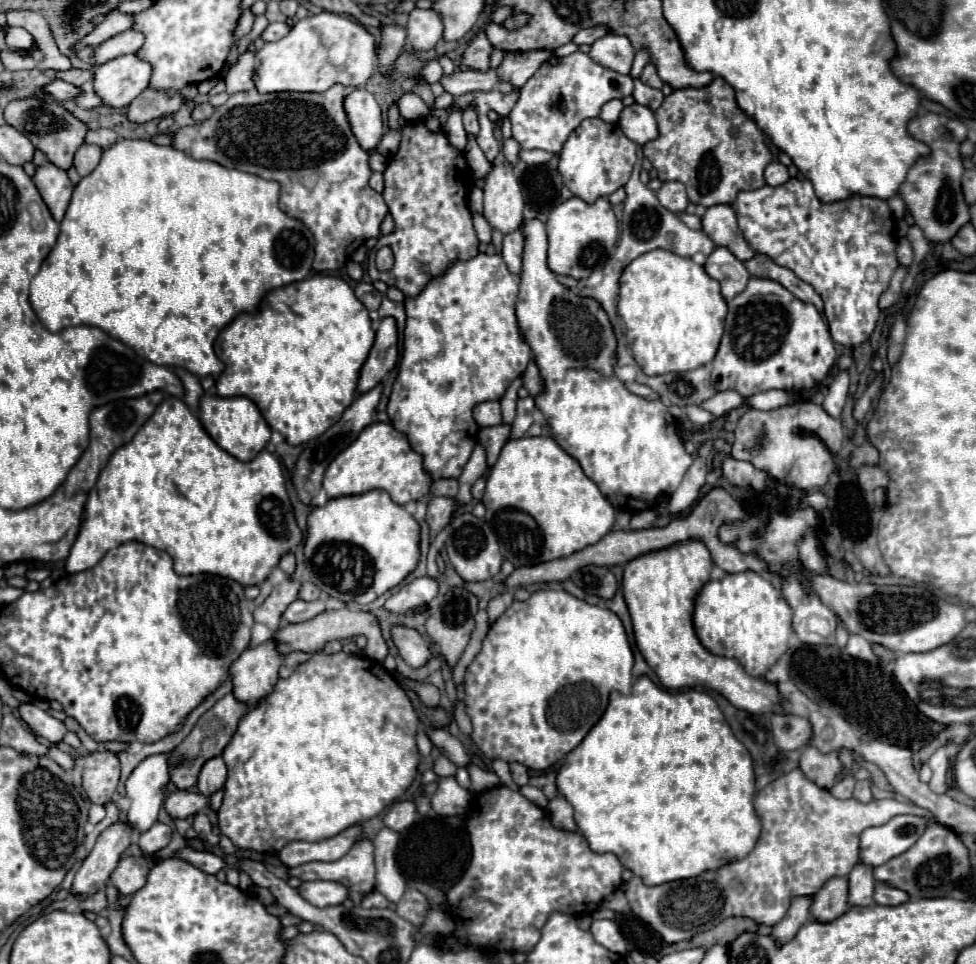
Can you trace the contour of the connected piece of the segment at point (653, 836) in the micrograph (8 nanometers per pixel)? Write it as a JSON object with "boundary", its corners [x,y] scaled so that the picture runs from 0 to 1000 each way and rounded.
{"boundary":[[[657,700],[651,706],[649,717],[644,721],[636,721],[632,717],[628,717],[624,721],[624,731],[622,731],[618,744],[608,752],[608,756],[599,762],[599,767],[593,771],[593,775],[589,775],[577,787],[573,802],[571,802],[571,808],[569,808],[569,814],[573,818],[573,825],[577,825],[587,835],[589,854],[591,854],[593,862],[597,864],[597,868],[601,870],[603,879],[610,885],[632,887],[632,891],[638,895],[638,899],[649,904],[649,908],[657,910],[659,916],[663,916],[663,918],[677,918],[677,916],[692,914],[692,912],[712,910],[724,901],[733,901],[733,899],[739,899],[747,893],[761,891],[772,881],[772,877],[778,868],[778,850],[776,850],[774,839],[772,839],[774,806],[772,806],[769,783],[763,777],[763,773],[753,767],[753,762],[751,762],[749,754],[745,752],[741,740],[737,738],[735,729],[721,717],[713,715],[683,717],[683,715],[677,715],[677,713],[669,711],[669,706],[663,700]]]}

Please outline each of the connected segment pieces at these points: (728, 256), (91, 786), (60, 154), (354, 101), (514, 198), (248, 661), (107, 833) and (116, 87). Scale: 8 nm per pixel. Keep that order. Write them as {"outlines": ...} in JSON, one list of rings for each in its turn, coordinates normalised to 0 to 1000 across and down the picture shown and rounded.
{"outlines":[[[[745,256],[731,258],[731,262],[724,267],[722,281],[739,294],[739,306],[745,312],[757,306],[767,291],[767,281],[763,279],[761,271],[757,271]]],[[[97,779],[87,785],[85,818],[93,833],[108,835],[114,831],[122,812],[122,787],[114,779]]],[[[44,96],[26,101],[26,103],[13,103],[5,111],[5,126],[7,126],[7,130],[15,132],[19,138],[30,142],[34,152],[44,157],[48,161],[48,165],[54,171],[58,171],[60,175],[73,173],[75,159],[79,157],[79,152],[85,148],[85,144],[89,140],[89,130],[85,126],[81,126],[77,119],[73,119],[60,105],[56,107],[56,103],[52,103]]],[[[362,92],[353,101],[353,117],[356,117],[360,136],[366,142],[368,150],[374,157],[382,155],[392,140],[390,113],[384,101],[374,92]]],[[[505,171],[497,184],[495,225],[515,244],[536,231],[536,200],[524,171]]],[[[278,661],[265,669],[253,671],[237,690],[239,719],[245,727],[261,731],[269,721],[278,719],[284,709],[284,698],[290,688],[290,679],[284,665]]],[[[120,852],[101,866],[95,883],[89,887],[77,908],[73,924],[79,928],[79,933],[87,933],[99,922],[108,920],[114,904],[120,899],[124,887],[134,877],[136,862],[138,860],[132,854]]],[[[124,57],[97,72],[95,90],[108,109],[126,111],[153,90],[155,74],[155,65],[142,57]]]]}

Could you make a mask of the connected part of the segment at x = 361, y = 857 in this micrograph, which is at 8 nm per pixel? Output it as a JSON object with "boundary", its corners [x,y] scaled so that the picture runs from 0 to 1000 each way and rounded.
{"boundary":[[[368,870],[360,883],[337,895],[321,893],[304,899],[296,899],[296,908],[308,914],[343,914],[358,922],[364,939],[370,939],[372,926],[382,924],[384,920],[384,879],[380,870]]]}

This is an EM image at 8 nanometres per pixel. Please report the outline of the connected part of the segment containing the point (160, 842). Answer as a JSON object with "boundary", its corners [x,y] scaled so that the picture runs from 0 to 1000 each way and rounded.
{"boundary":[[[159,854],[155,860],[147,862],[140,877],[144,879],[147,885],[159,885],[167,881],[175,870],[175,858],[169,854]]]}

